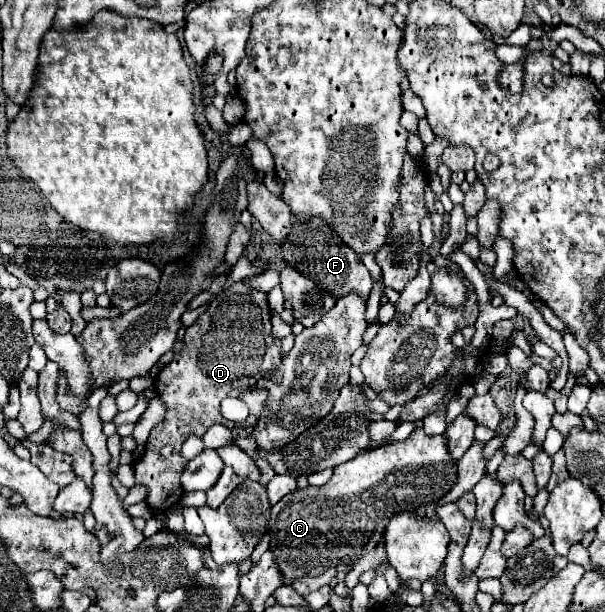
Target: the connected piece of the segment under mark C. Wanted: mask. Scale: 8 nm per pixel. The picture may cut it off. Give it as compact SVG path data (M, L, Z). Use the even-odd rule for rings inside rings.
M423 427L403 441L391 441L367 449L333 469L329 483L305 487L285 495L271 507L271 545L285 585L299 577L315 577L325 569L351 565L369 553L397 511L423 509L437 503L457 483L457 461L453 461L447 435L427 435Z

